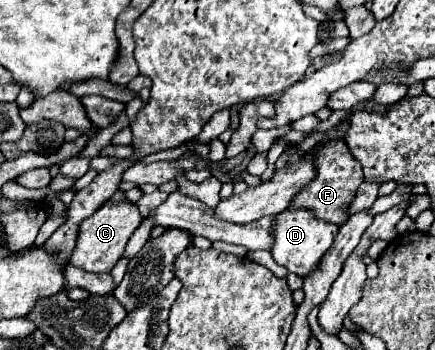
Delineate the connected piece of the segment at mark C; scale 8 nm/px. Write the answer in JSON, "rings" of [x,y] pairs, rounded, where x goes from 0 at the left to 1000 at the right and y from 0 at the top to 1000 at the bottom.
{"rings":[[[297,571],[241,577],[214,617],[205,617],[186,634],[182,663],[177,663],[177,697],[163,726],[163,754],[177,766],[191,766],[195,777],[223,777],[223,783],[255,777],[260,760],[269,754],[269,743],[283,731],[297,674],[310,663],[310,651],[320,640],[324,640],[324,617],[306,577],[297,577]]]}

